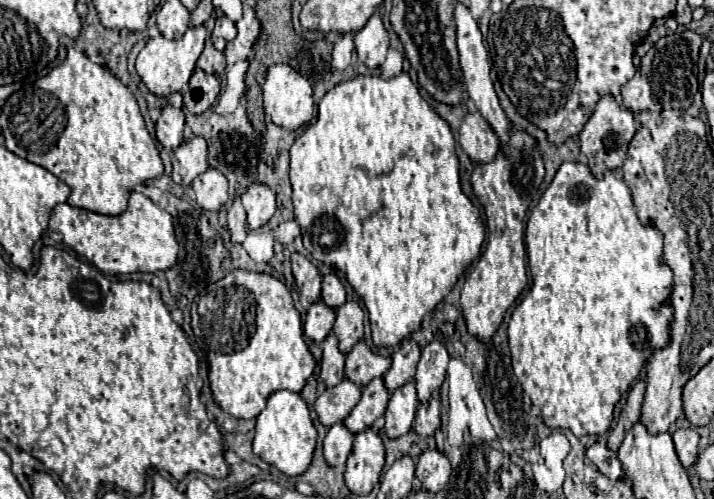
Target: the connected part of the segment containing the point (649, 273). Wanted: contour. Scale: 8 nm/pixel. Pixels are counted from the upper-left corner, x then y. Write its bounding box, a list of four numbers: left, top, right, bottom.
[508,162,672,438]

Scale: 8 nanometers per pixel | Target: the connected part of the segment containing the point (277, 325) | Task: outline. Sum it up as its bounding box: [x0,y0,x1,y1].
[192,270,316,418]

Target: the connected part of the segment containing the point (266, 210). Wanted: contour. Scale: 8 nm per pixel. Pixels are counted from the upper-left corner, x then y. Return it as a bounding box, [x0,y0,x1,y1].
[242,182,276,230]

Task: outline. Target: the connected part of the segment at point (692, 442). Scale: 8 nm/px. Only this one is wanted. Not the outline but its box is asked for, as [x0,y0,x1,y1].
[672,428,698,468]

